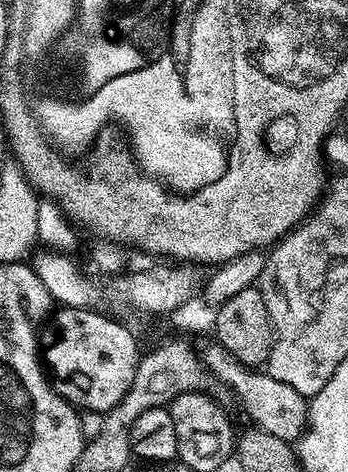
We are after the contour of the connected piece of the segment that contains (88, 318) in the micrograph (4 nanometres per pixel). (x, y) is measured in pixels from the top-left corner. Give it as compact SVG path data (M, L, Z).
M62 306L57 310L50 324L51 336L44 340L44 364L52 377L52 387L75 409L87 408L90 412L105 414L128 394L128 386L136 378L140 359L138 344L122 325L125 323L109 315L90 312L89 307Z

